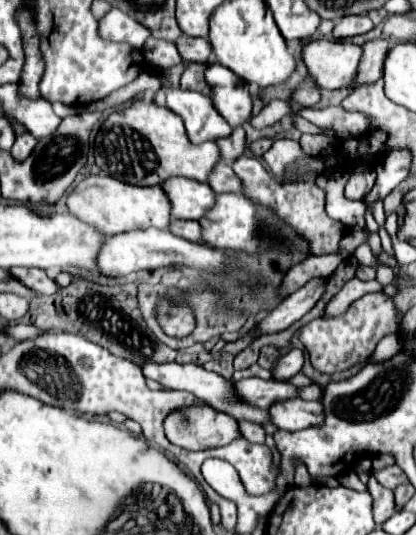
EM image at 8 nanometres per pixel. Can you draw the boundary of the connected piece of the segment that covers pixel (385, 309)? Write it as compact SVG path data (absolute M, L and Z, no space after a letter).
M383 292L379 294L367 294L361 296L359 300L355 300L341 316L335 318L317 318L317 322L309 322L299 330L299 340L303 342L303 346L309 350L311 354L311 364L313 368L317 368L319 372L325 374L333 374L333 372L341 372L347 370L363 360L367 360L377 342L389 334L399 330L399 316L397 310L391 302L391 298L387 298Z

